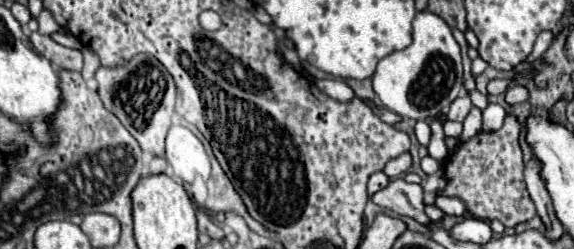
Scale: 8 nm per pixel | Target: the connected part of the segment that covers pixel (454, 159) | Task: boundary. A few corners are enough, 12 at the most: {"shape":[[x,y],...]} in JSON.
{"shape":[[520,121],[480,131],[446,159],[470,215],[514,227],[536,215]]}

